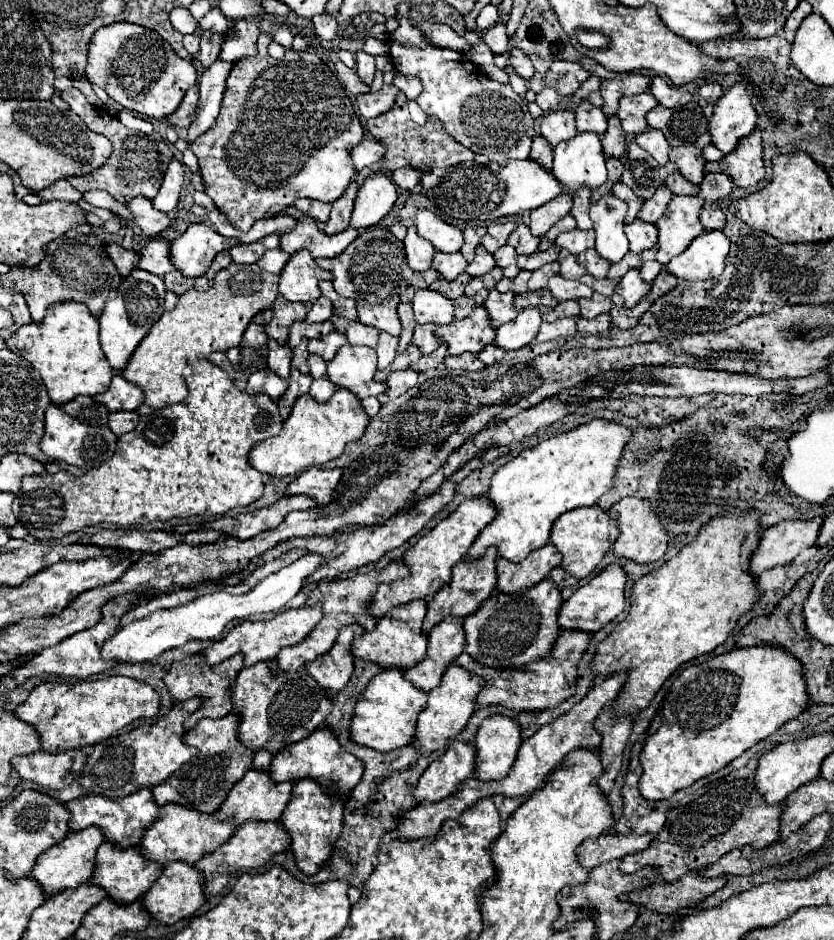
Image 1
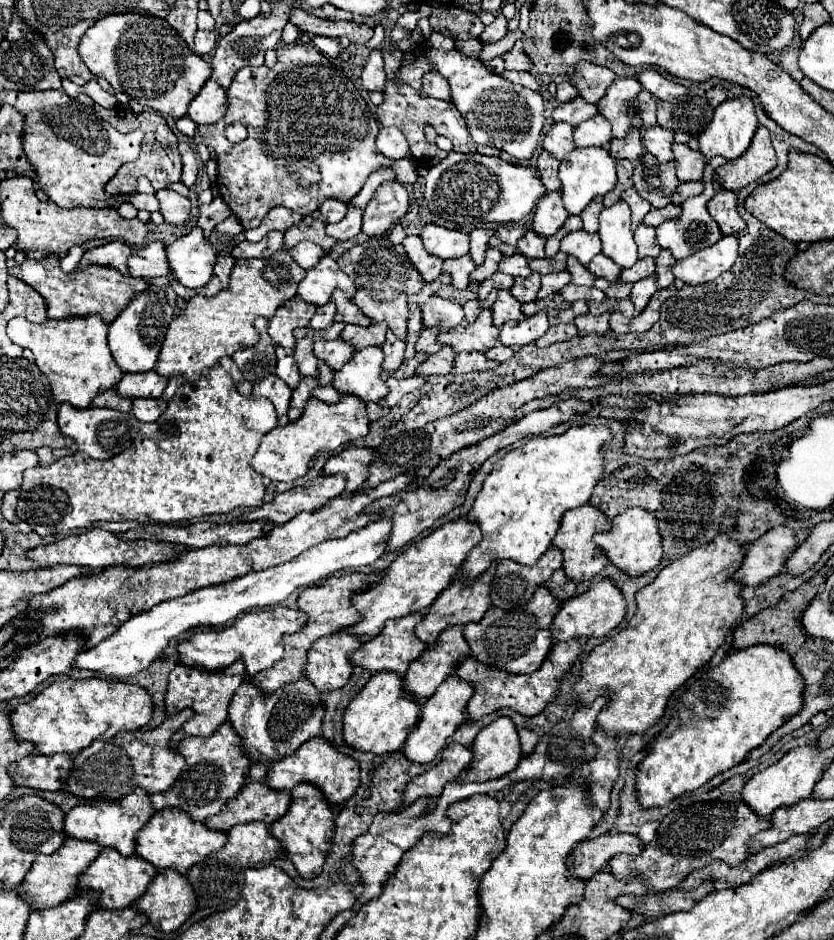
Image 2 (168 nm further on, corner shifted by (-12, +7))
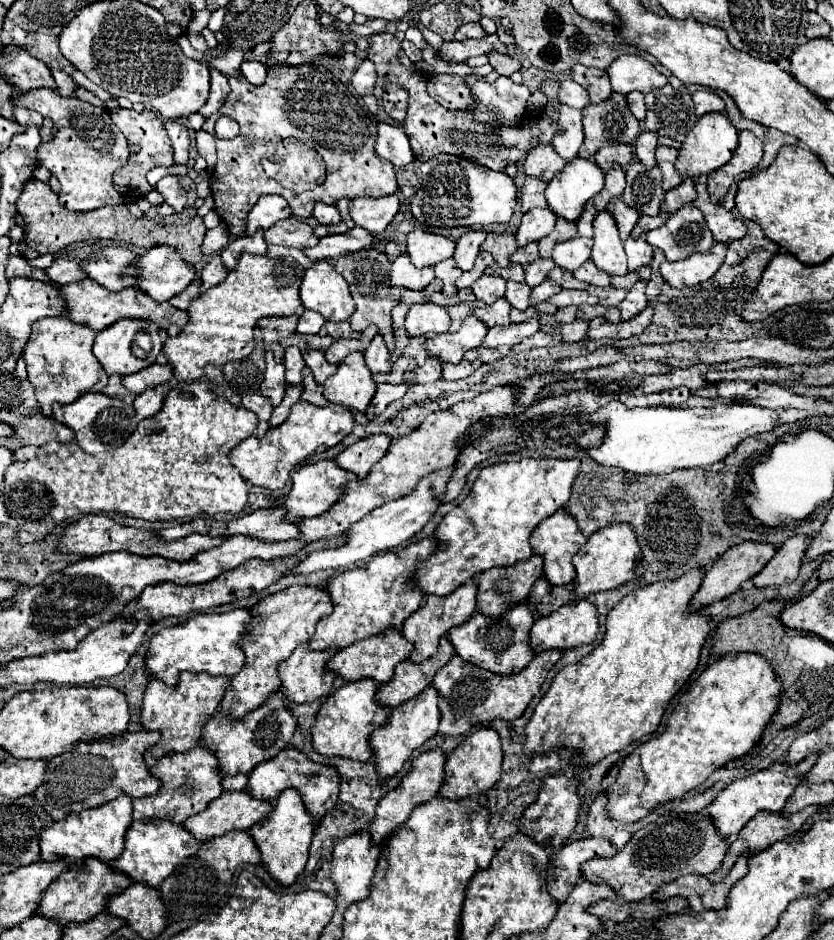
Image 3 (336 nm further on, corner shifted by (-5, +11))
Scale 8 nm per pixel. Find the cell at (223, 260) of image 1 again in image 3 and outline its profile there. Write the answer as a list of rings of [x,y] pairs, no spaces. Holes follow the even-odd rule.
[[[217,254],[217,256],[211,256],[209,264],[207,264],[207,266],[203,268],[203,272],[201,272],[201,294],[207,292],[209,288],[221,284],[225,278],[227,278],[227,270],[223,268],[219,254]]]

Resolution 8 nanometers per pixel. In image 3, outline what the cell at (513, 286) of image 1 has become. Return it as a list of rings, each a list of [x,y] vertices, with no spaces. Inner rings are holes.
[[[507,282],[507,294],[505,294],[505,300],[517,308],[517,310],[525,310],[529,308],[529,294],[531,294],[531,288],[527,288],[527,284],[517,284],[517,282]]]

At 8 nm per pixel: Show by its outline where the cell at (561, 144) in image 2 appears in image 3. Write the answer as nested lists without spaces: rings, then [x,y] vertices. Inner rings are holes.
[[[543,146],[543,148],[535,148],[533,152],[529,152],[529,156],[523,162],[523,170],[527,176],[535,176],[543,182],[549,182],[557,172],[561,172],[565,166],[565,160],[561,160],[561,156],[557,156],[557,152],[553,152],[551,146]]]

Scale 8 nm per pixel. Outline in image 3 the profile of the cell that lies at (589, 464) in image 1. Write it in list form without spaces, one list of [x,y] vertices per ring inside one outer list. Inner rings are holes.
[[[523,458],[519,462],[501,462],[491,464],[481,470],[479,478],[475,480],[471,494],[453,510],[449,510],[441,524],[437,526],[433,538],[439,540],[439,548],[423,562],[417,564],[417,570],[411,578],[411,588],[417,588],[425,596],[449,596],[453,590],[457,590],[465,580],[475,578],[479,572],[485,572],[493,566],[505,568],[513,566],[515,562],[529,560],[533,550],[529,546],[529,536],[537,528],[539,522],[553,516],[555,510],[563,508],[565,502],[571,496],[573,480],[579,472],[579,460],[535,460],[535,458]]]

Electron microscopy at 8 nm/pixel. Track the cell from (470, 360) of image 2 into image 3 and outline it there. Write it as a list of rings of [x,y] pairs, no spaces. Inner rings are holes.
[[[461,360],[459,364],[443,364],[443,378],[445,378],[445,380],[461,380],[461,378],[467,378],[467,376],[473,374],[479,366],[481,366],[479,360],[475,360],[475,362]]]

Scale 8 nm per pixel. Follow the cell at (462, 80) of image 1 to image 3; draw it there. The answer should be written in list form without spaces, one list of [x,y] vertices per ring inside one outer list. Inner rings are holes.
[[[467,76],[467,80],[477,100],[477,108],[471,108],[475,120],[491,126],[513,126],[513,120],[525,114],[531,96],[525,84],[515,84],[509,78],[497,78],[493,84],[477,82],[473,76]]]

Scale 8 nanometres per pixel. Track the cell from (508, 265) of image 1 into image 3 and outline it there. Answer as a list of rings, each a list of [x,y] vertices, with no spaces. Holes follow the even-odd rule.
[[[511,264],[509,268],[499,268],[499,266],[493,266],[495,274],[505,278],[505,280],[513,280],[513,282],[523,282],[523,266],[521,264]]]

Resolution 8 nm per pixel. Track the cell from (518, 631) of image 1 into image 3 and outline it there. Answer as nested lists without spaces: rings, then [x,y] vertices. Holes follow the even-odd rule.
[[[519,604],[497,618],[481,616],[479,612],[475,612],[471,620],[449,630],[447,638],[453,644],[457,656],[461,656],[465,662],[471,662],[479,668],[485,668],[501,676],[509,676],[521,672],[535,656],[533,650],[529,648],[529,630],[535,620],[537,620],[537,612],[529,604]]]

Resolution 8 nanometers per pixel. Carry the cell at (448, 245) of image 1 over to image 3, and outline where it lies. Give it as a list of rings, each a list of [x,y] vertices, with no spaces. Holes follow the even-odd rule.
[[[421,228],[409,232],[407,240],[405,240],[405,252],[409,254],[411,262],[417,268],[435,266],[437,262],[451,258],[453,248],[455,248],[455,242],[451,238],[431,234],[431,232],[425,232]]]

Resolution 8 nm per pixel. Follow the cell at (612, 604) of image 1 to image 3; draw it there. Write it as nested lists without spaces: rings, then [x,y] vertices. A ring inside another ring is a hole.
[[[589,600],[571,602],[557,612],[537,618],[529,632],[533,652],[571,650],[591,644],[597,636],[597,608]]]

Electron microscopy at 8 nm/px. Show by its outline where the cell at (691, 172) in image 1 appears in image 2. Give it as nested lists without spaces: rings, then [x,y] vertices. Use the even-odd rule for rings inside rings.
[[[674,144],[674,158],[676,158],[676,176],[682,182],[688,180],[702,180],[706,158],[700,150],[692,150],[688,144]]]

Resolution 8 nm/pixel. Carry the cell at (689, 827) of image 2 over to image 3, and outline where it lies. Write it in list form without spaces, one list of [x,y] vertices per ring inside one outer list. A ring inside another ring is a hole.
[[[701,812],[701,814],[663,814],[649,826],[637,830],[631,836],[631,840],[613,858],[593,858],[593,860],[581,864],[581,876],[587,878],[589,882],[611,886],[617,892],[617,896],[623,898],[625,902],[639,902],[643,898],[649,898],[653,892],[657,892],[659,886],[673,882],[685,874],[707,876],[721,866],[723,856],[729,848],[729,840],[721,840],[717,836],[717,830],[713,830],[713,824],[707,818],[709,818],[709,814],[705,814],[705,812]]]

